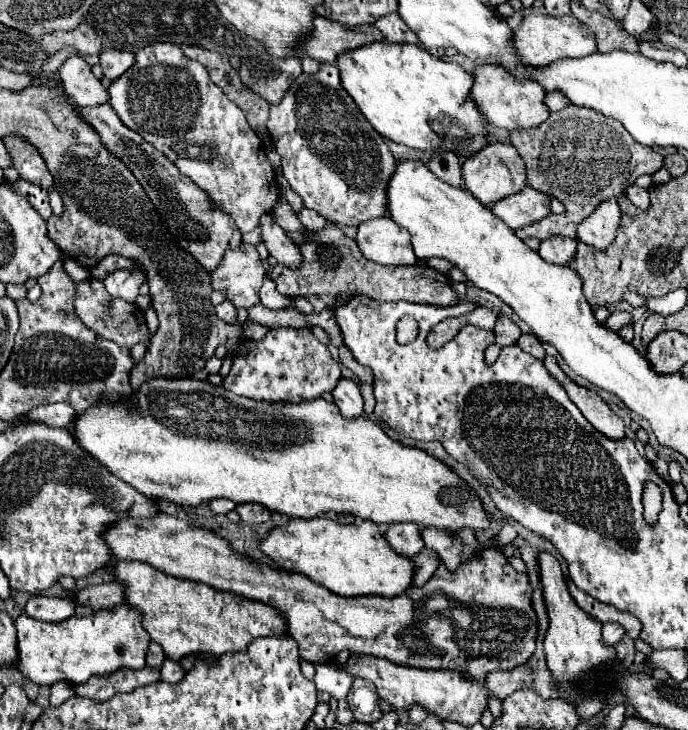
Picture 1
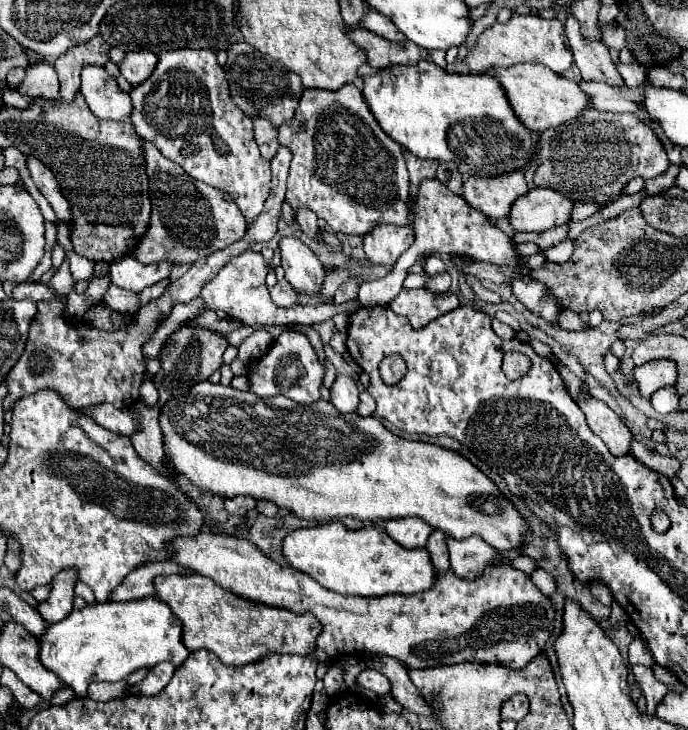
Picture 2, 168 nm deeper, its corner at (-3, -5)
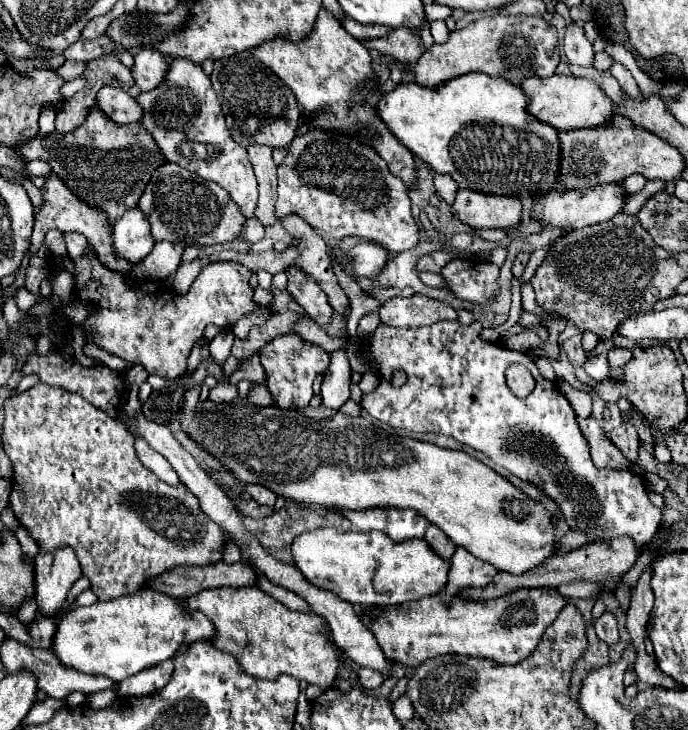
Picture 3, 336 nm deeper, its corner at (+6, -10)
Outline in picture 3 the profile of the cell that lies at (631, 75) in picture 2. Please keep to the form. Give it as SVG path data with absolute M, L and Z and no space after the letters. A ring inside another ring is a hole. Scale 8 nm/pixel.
M568 24L566 36L564 36L564 54L570 64L578 64L584 68L594 66L594 50L590 40L586 38L586 32L578 24Z

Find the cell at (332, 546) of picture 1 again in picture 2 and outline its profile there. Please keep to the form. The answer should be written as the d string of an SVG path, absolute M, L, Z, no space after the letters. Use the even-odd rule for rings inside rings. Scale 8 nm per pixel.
M329 521L319 527L297 529L285 537L283 553L297 571L311 575L325 589L341 595L381 597L391 593L421 593L433 587L439 577L439 573L433 571L433 563L425 547L405 549L373 525L349 531L341 521Z

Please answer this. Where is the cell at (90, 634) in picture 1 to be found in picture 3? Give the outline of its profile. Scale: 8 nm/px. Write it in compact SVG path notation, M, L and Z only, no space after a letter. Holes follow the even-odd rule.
M142 588L116 600L64 612L56 624L52 652L64 668L122 682L140 670L172 658L182 644L208 640L212 634L214 626L202 612L184 614L182 600Z

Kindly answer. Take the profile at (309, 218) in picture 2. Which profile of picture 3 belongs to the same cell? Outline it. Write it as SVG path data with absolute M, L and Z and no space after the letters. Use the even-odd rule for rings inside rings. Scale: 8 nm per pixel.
M330 254L330 264L332 264L332 268L334 268L334 274L336 274L336 278L338 278L340 288L348 294L350 304L352 304L352 312L350 312L350 318L348 318L346 334L348 334L348 338L354 340L354 338L356 338L356 328L358 328L360 318L362 318L364 314L368 314L368 312L378 312L378 310L380 310L380 302L378 302L376 298L366 298L366 296L364 296L364 290L362 290L354 280L348 278L348 274L336 264L336 260L334 260L332 254Z

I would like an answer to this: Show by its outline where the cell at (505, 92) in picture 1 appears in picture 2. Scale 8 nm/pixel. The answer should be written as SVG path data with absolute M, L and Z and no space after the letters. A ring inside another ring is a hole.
M517 63L513 67L493 69L493 75L499 77L499 81L503 83L505 91L507 91L507 99L509 99L513 111L517 113L521 123L525 127L529 127L531 131L543 133L551 127L559 127L561 123L567 123L567 121L575 119L577 115L581 115L581 111L589 109L591 97L575 81L571 81L555 71L549 71L549 67L545 67L545 65Z

